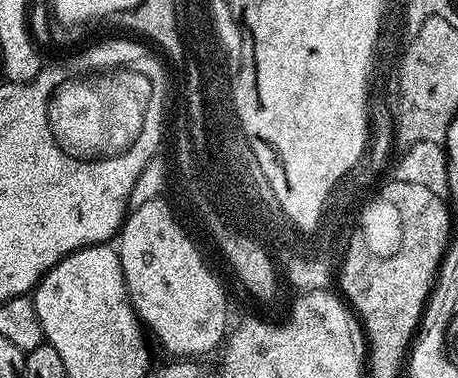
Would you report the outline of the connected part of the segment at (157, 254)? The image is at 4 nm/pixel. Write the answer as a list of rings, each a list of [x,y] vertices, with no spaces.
[[[159,197],[133,208],[116,236],[126,292],[143,328],[158,338],[167,356],[202,357],[198,355],[217,348],[228,334],[226,291],[215,272],[199,263],[187,228],[178,224],[164,200]]]

